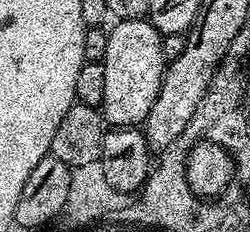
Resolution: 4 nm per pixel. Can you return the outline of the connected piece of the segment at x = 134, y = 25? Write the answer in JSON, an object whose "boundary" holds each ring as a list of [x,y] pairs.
{"boundary":[[[148,18],[117,19],[115,23],[116,25],[108,32],[106,54],[102,61],[105,68],[105,85],[101,100],[102,115],[112,128],[135,128],[143,125],[144,119],[150,114],[150,106],[154,106],[154,98],[158,98],[158,90],[162,86],[166,67],[166,61],[162,54],[164,36]]]}

